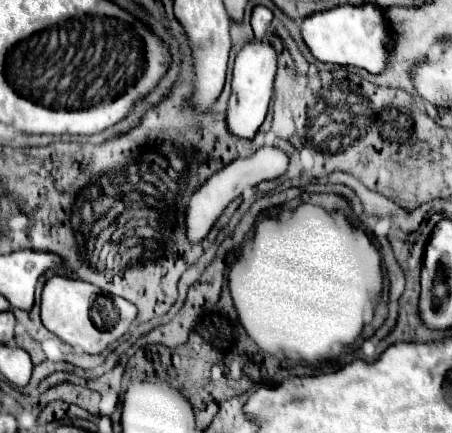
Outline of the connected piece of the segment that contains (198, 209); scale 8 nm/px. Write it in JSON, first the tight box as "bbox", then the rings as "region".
{"bbox":[186,146,288,244],"region":[[[264,146],[254,156],[238,158],[232,164],[228,164],[226,168],[222,168],[220,172],[216,172],[214,176],[210,176],[208,182],[204,182],[200,186],[200,190],[196,190],[196,194],[192,194],[192,198],[186,206],[186,238],[192,244],[202,242],[234,198],[238,198],[246,188],[258,186],[262,180],[274,180],[274,178],[282,176],[286,172],[286,168],[288,168],[288,156],[280,148]]]}

